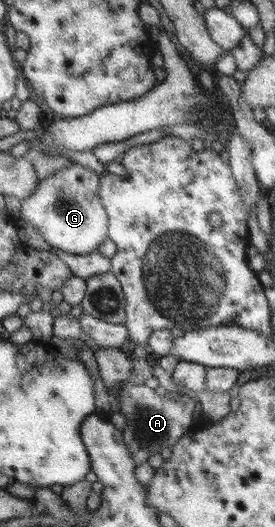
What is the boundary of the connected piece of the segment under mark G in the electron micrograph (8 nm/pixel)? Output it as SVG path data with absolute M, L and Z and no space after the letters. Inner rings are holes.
M72 162L43 179L35 192L21 200L28 223L40 232L52 248L71 254L96 252L108 237L109 215L102 203L99 185L102 174Z

